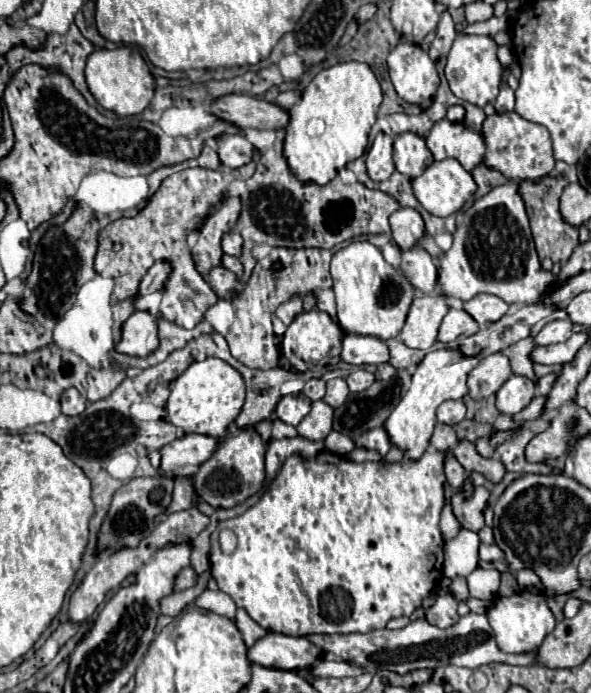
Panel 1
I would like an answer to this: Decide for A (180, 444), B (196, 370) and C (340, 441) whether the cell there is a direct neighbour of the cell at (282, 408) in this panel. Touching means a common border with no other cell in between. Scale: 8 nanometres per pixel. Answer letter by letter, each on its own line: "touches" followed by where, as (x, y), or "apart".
A: apart
B: apart
C: apart

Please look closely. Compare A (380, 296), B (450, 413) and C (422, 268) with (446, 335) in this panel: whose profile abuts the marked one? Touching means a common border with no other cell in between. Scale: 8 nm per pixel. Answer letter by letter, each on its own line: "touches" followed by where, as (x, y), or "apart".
A: apart
B: apart
C: apart

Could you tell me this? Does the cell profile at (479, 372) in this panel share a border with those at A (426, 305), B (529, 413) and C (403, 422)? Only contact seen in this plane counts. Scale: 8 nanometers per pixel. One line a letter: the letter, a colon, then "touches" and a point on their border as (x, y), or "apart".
A: apart
B: apart
C: touches (468, 374)

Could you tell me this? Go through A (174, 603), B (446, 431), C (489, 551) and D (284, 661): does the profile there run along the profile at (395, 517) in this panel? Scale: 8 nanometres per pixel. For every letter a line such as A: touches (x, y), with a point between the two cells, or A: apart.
A: touches (211, 570)
B: touches (441, 450)
C: apart
D: touches (288, 634)

